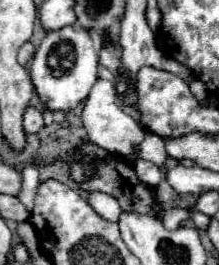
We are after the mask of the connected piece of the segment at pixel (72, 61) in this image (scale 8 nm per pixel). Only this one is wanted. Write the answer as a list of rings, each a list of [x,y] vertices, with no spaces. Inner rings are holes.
[[[63,27],[63,31],[47,33],[47,37],[43,39],[41,47],[37,49],[37,53],[31,61],[29,75],[31,75],[31,81],[35,85],[37,95],[41,97],[41,101],[47,109],[69,111],[87,99],[91,87],[97,81],[97,67],[99,67],[99,51],[97,51],[97,43],[95,43],[91,31]],[[63,61],[67,67],[63,65]],[[55,67],[63,67],[65,75],[55,77],[53,75]]]

